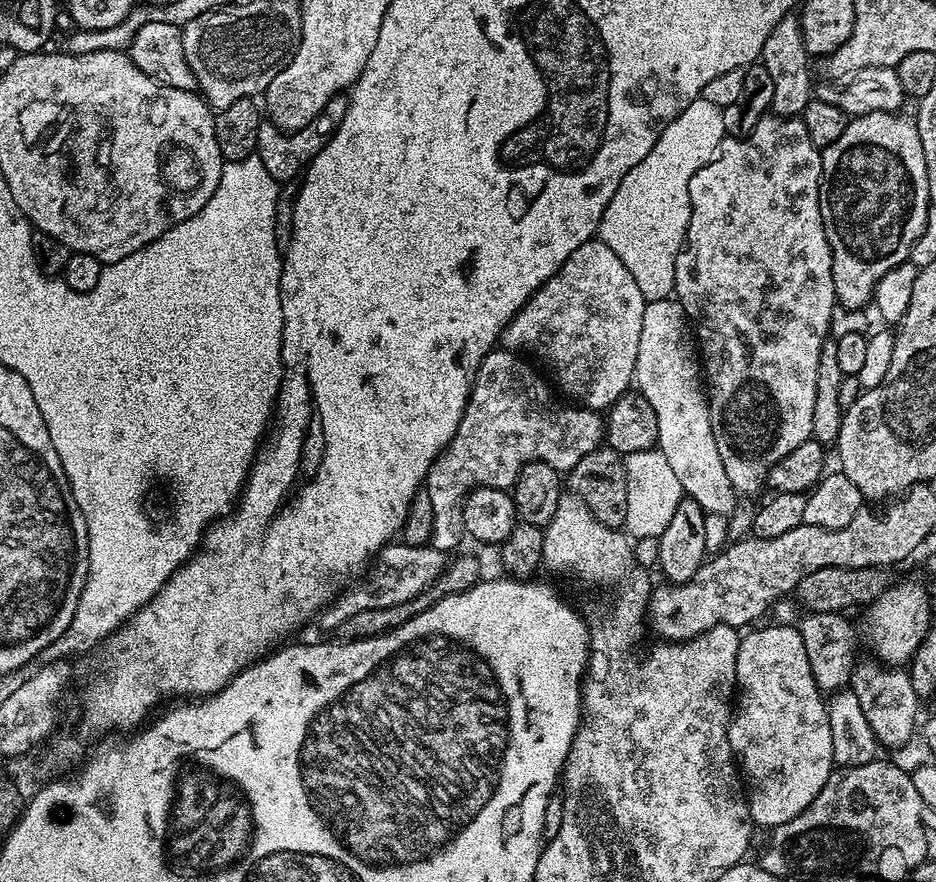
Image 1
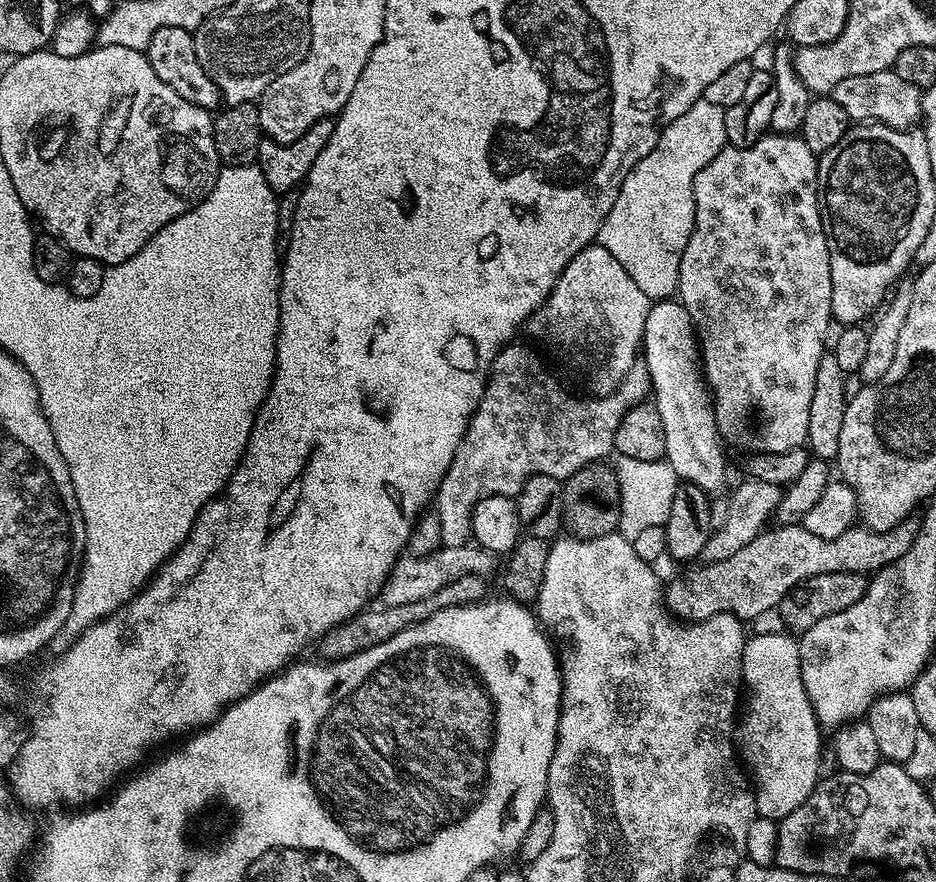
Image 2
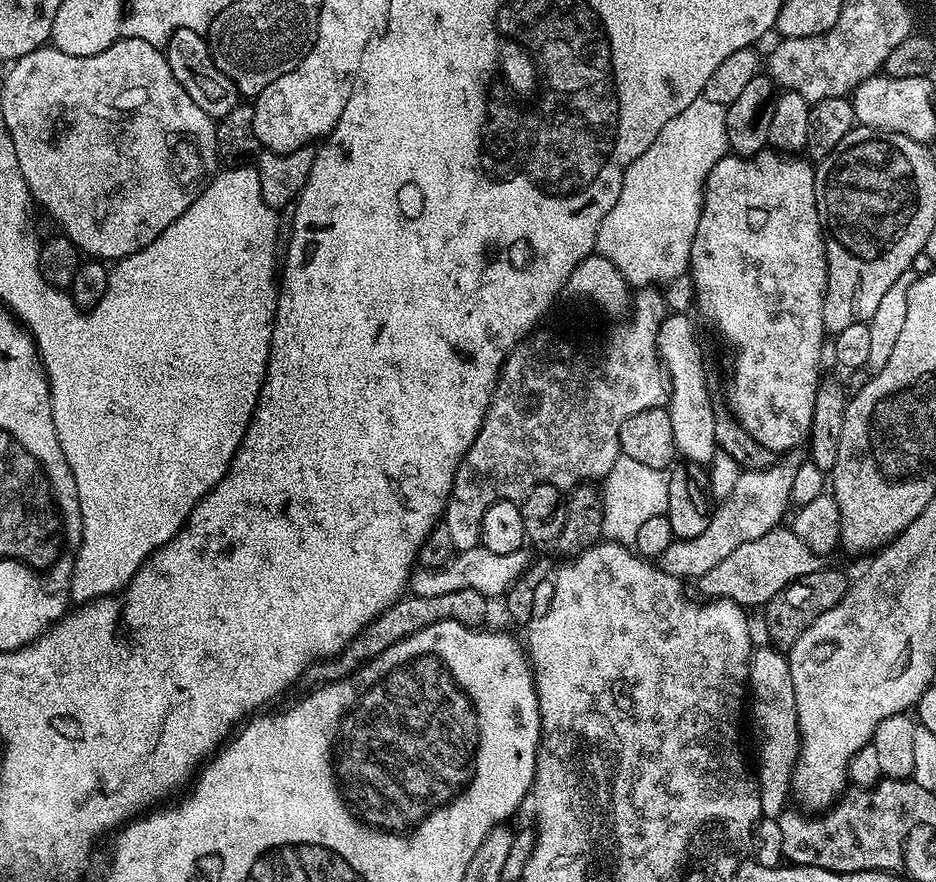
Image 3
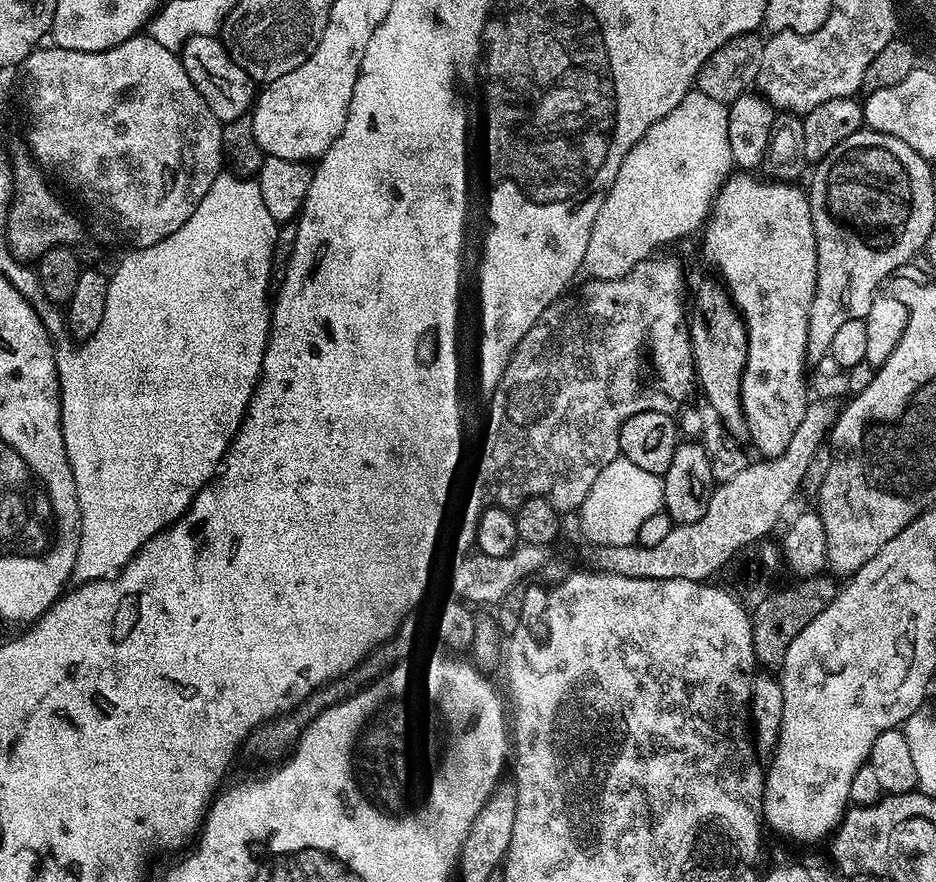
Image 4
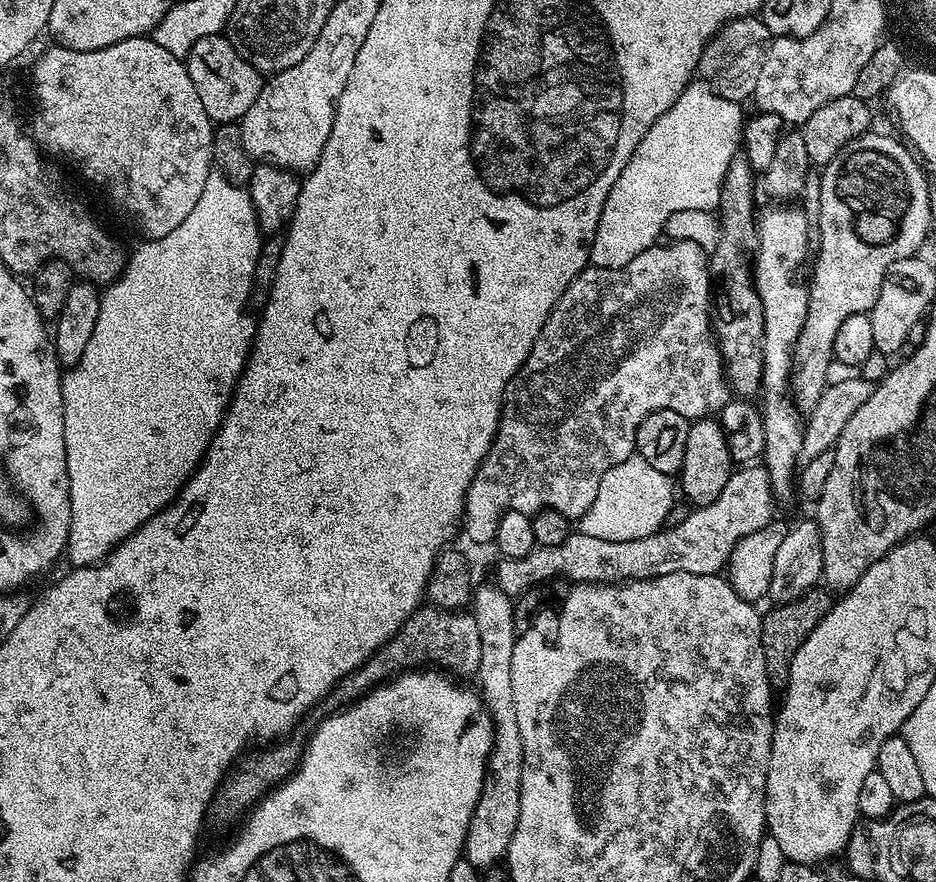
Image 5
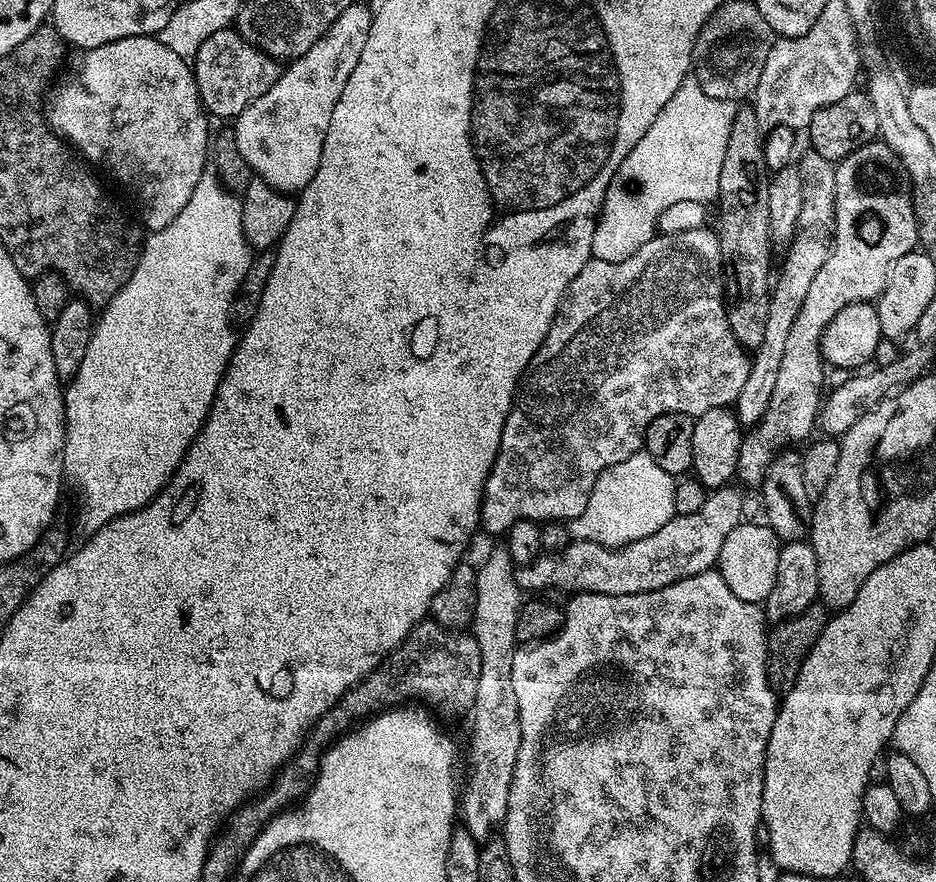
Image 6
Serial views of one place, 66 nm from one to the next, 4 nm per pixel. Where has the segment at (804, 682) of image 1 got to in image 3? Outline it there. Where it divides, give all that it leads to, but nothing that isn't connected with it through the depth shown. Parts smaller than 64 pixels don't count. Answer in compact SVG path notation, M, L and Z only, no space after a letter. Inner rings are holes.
M775 646L767 647L757 647L752 653L752 661L748 663L748 688L751 699L752 696L756 699L753 704L751 701L750 716L752 712L752 736L756 739L756 760L760 763L754 768L760 786L760 810L765 817L776 818L785 811L787 804L784 803L790 800L792 771L796 768L796 760L800 757L800 726L794 702L794 682L790 682L788 657Z

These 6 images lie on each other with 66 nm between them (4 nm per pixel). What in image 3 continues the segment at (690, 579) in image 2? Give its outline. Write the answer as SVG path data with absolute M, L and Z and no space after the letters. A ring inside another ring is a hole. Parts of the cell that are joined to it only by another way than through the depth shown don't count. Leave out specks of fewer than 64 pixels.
M777 526L762 538L754 538L754 542L746 542L738 546L730 558L718 562L714 570L706 570L706 574L695 577L694 584L701 592L699 595L704 598L719 598L732 600L741 606L767 604L774 594L778 594L788 584L795 580L801 580L806 574L816 572L822 567L821 557L817 556L802 538L795 536L788 526Z

